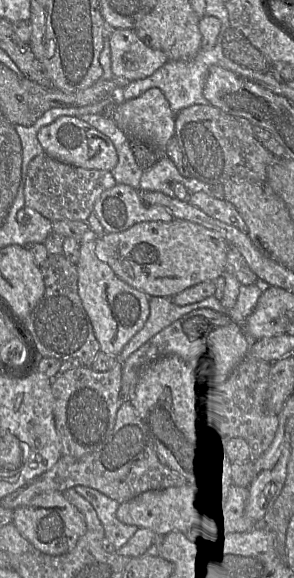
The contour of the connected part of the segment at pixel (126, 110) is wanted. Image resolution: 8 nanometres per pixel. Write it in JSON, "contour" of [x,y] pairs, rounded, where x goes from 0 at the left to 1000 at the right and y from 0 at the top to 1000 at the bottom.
{"contour":[[[510,152],[466,170],[401,178],[367,199],[442,242],[497,249],[537,268],[565,268],[568,251],[595,232],[599,199],[544,154]]]}

